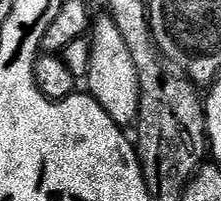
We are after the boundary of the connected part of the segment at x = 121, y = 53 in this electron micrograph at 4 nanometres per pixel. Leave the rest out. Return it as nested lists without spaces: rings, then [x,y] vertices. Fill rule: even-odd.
[[[108,16],[94,21],[91,26],[91,64],[87,79],[88,93],[101,105],[103,112],[111,116],[117,125],[129,128],[137,121],[141,93],[139,92],[139,76],[135,72],[135,60],[131,60],[131,52],[127,44],[115,28],[115,20]]]

